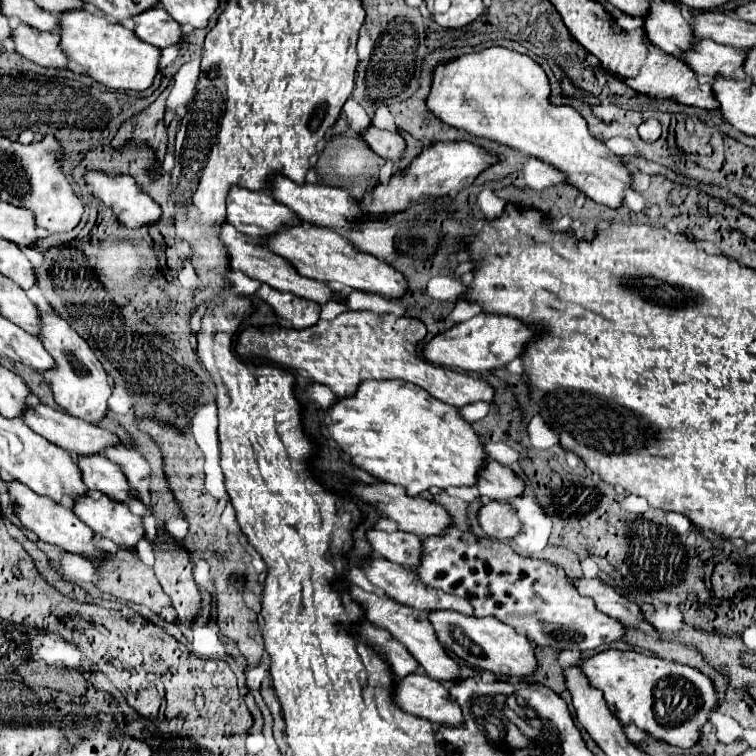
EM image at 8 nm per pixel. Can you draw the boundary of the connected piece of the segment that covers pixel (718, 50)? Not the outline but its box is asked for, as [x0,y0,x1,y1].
[676,40,744,78]

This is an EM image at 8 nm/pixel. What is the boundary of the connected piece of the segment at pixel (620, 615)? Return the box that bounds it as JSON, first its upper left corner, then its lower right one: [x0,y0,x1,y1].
[574,578,644,628]

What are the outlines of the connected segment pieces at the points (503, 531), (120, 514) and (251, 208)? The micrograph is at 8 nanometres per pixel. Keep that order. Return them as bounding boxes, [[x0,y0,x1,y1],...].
[[478,502,520,540],[72,492,146,548],[226,186,300,238]]

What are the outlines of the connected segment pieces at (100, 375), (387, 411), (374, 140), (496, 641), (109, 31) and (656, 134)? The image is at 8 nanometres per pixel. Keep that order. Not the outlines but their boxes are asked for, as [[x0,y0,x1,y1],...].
[[38,310,112,424],[324,380,486,496],[360,124,404,162],[428,610,538,678],[58,8,160,90],[638,120,662,142]]

